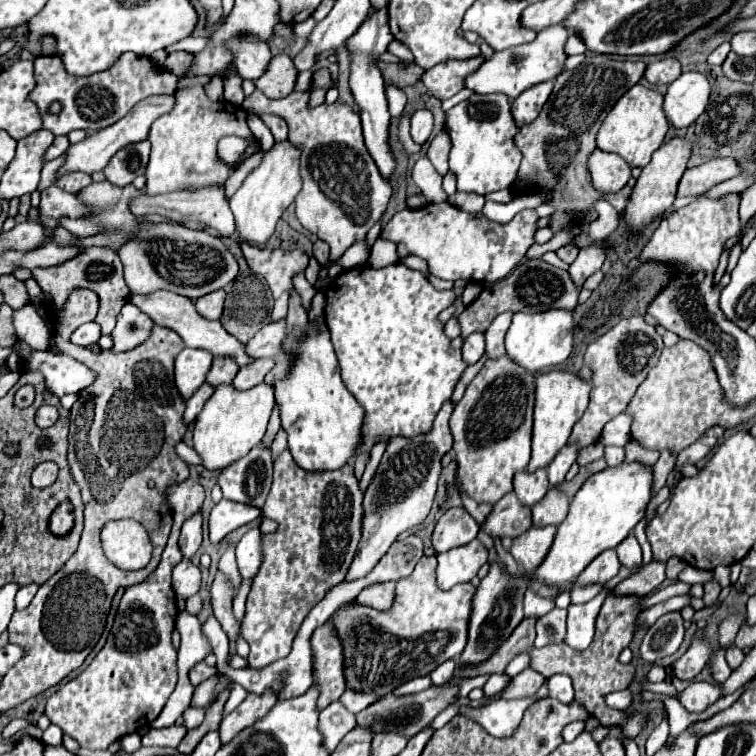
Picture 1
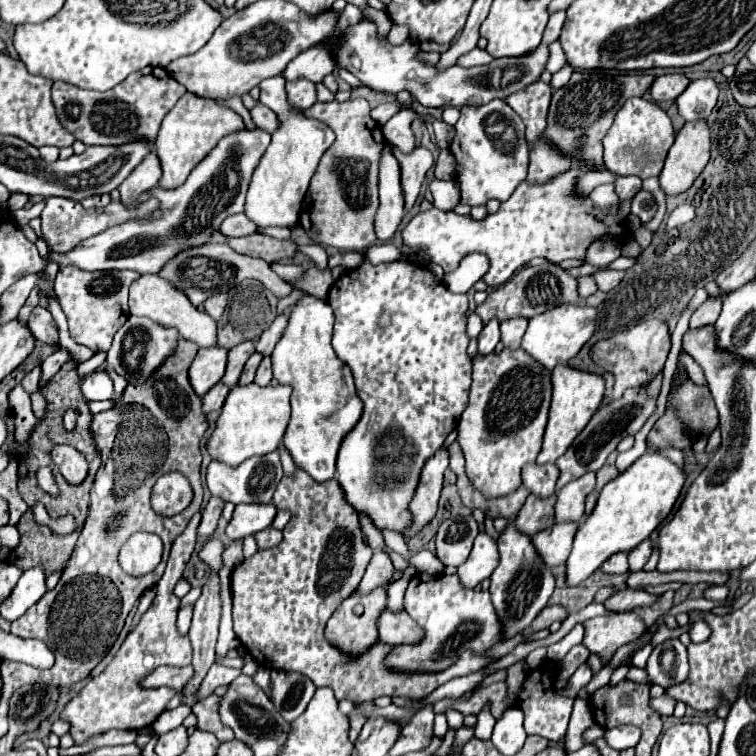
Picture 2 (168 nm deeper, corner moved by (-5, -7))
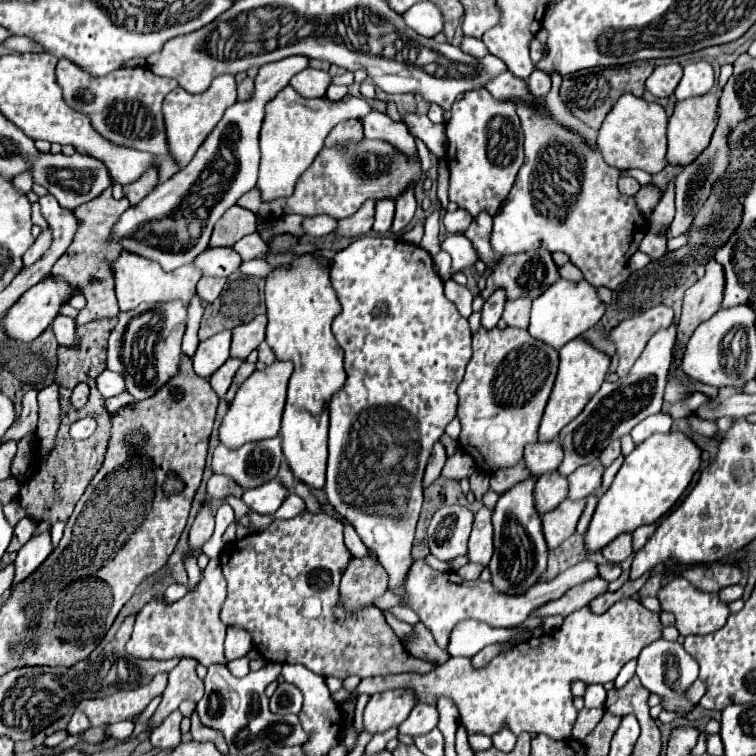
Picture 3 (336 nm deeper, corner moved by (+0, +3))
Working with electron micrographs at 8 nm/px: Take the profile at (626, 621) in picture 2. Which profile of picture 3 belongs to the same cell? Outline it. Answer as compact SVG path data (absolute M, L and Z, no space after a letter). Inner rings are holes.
M625 598L615 602L613 608L609 608L605 614L591 614L591 610L585 606L573 614L569 614L563 622L561 628L541 634L539 638L529 638L523 644L517 644L501 654L497 654L487 666L483 668L473 668L471 658L449 658L443 666L431 670L429 674L391 674L391 676L377 676L377 678L365 678L361 680L361 684L357 686L357 690L349 692L345 688L337 690L335 694L331 694L331 698L337 704L343 704L345 700L353 698L353 696L373 696L377 692L385 692L391 688L413 688L417 692L417 698L421 702L429 702L436 705L437 696L449 696L455 700L459 712L461 712L461 724L467 730L467 736L471 734L487 734L493 736L497 734L497 730L501 730L503 726L507 726L515 736L519 736L521 732L529 732L529 734L547 734L549 738L555 740L565 740L571 736L574 723L577 718L578 711L574 707L574 696L571 692L571 684L575 680L583 680L585 684L607 684L613 682L619 674L619 670L633 658L639 658L641 650L645 646L649 646L651 642L661 638L661 620L657 612L651 612L647 608L643 608L637 600L633 598Z

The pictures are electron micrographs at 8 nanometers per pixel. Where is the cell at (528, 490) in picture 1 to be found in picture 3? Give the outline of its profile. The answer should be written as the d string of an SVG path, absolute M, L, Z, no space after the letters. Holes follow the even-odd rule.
M559 440L551 442L533 442L525 446L525 462L533 476L541 476L549 470L555 470L563 460L563 450Z

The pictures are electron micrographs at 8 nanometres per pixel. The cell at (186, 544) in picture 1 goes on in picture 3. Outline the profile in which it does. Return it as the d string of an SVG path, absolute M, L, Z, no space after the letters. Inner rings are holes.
M213 474L209 478L209 484L207 484L207 494L209 494L209 498L221 498L223 500L229 494L231 496L241 496L243 490L231 478L225 478L223 474Z

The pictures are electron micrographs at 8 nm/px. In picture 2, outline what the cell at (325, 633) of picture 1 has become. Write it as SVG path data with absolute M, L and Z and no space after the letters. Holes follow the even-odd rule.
M376 588L366 596L360 594L350 594L340 608L332 614L332 618L326 624L324 636L326 640L338 648L342 654L346 654L350 660L358 660L358 656L366 654L366 650L370 650L376 642L378 642L378 632L376 632L376 618L380 616L380 612L386 608L386 590L384 588Z

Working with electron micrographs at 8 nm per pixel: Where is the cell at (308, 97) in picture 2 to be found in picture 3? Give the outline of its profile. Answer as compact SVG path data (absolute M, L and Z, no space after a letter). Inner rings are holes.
M305 68L303 72L295 74L295 78L291 80L291 86L305 98L325 96L329 84L331 84L331 76L323 70L313 70L313 68Z

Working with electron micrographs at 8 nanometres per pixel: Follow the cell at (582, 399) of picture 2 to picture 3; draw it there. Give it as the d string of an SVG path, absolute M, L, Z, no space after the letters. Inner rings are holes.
M575 338L573 342L567 342L559 350L559 356L561 356L559 372L557 372L557 380L555 380L553 392L549 396L549 402L547 402L547 408L545 408L541 426L539 426L539 442L551 442L553 438L557 438L561 428L567 426L585 408L585 404L601 388L601 384L603 384L603 380L607 376L609 362L611 362L607 354L597 350L595 346L591 346L583 338Z

